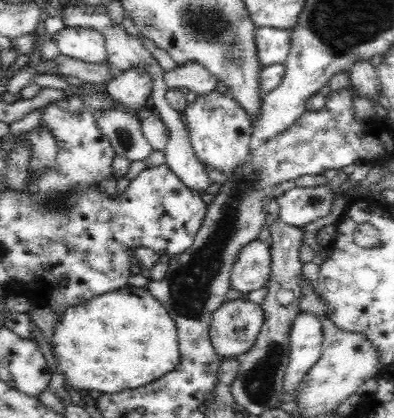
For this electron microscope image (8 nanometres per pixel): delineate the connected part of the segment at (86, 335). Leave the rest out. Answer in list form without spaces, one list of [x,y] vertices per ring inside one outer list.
[[[130,285],[66,309],[56,321],[52,347],[59,360],[58,372],[64,374],[73,394],[77,391],[74,387],[111,394],[126,387],[144,387],[175,371],[180,364],[174,318],[150,290]]]

